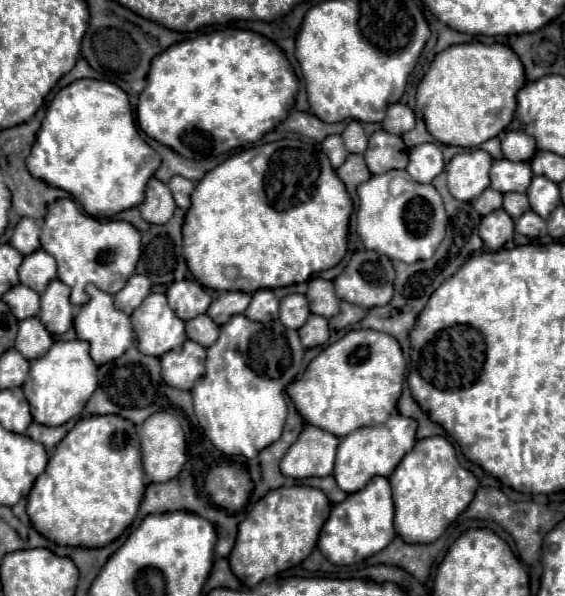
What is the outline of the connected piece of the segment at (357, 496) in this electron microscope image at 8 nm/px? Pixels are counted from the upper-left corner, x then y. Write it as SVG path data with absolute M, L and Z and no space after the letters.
M373 477L365 489L347 495L345 501L333 505L329 519L325 521L319 537L319 551L335 565L353 565L359 563L389 545L395 537L393 527L393 499L391 485L387 477Z

